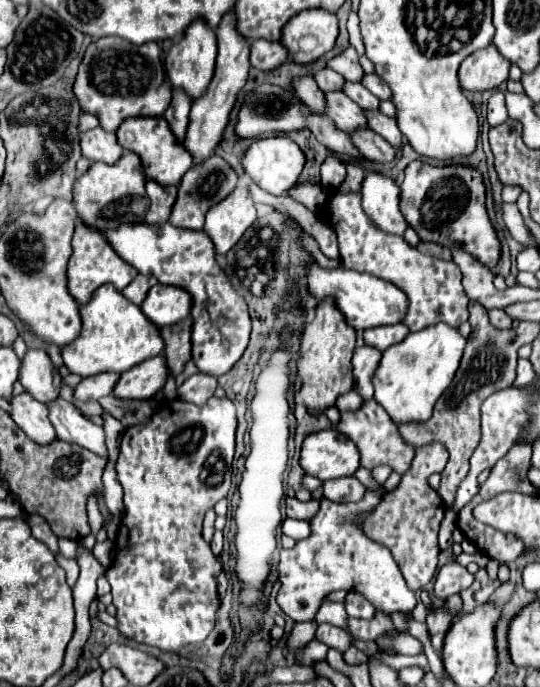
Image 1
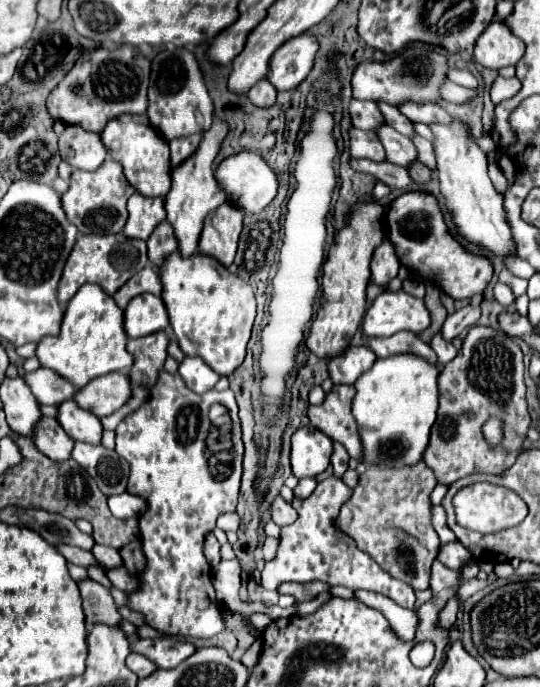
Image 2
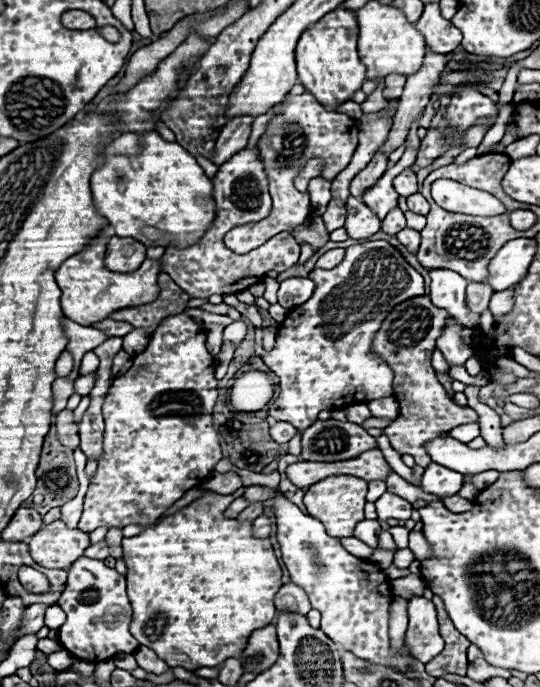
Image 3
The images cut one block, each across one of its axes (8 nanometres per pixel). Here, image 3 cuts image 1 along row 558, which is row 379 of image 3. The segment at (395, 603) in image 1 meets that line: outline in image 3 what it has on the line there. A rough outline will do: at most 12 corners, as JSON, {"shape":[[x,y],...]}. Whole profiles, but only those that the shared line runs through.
{"shape":[[386,240],[314,268],[262,356],[270,416],[394,396],[372,340],[424,278]]}

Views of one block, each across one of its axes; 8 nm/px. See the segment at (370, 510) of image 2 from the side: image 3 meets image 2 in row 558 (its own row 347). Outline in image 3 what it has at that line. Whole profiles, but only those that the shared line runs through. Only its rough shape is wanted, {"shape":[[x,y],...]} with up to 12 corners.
{"shape":[[398,304],[374,338],[396,374],[400,414],[384,434],[418,466],[424,442],[478,422],[430,364],[448,314]]}

